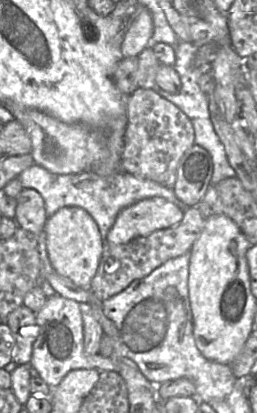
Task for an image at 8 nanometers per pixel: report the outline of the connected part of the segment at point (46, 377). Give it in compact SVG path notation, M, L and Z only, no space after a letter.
M58 294L48 297L45 305L36 313L36 322L40 327L40 333L33 344L30 365L51 388L58 386L62 379L75 369L118 372L118 362L112 358L103 356L101 353L94 355L85 353L83 318L79 302Z

